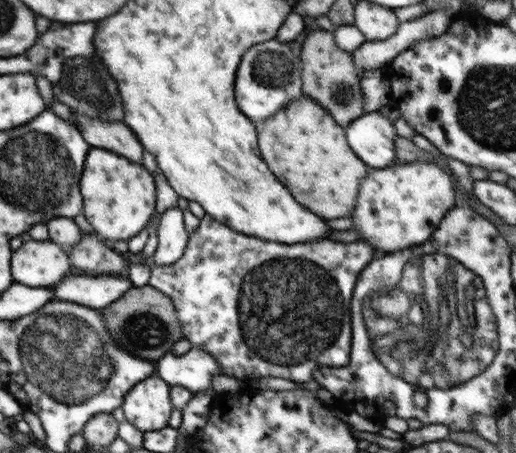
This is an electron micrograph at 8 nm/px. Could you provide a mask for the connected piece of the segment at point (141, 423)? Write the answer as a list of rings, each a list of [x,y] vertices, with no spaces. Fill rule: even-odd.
[[[157,373],[140,381],[125,396],[121,407],[125,420],[139,431],[159,431],[168,426],[174,409],[171,399],[172,385],[159,378]]]

